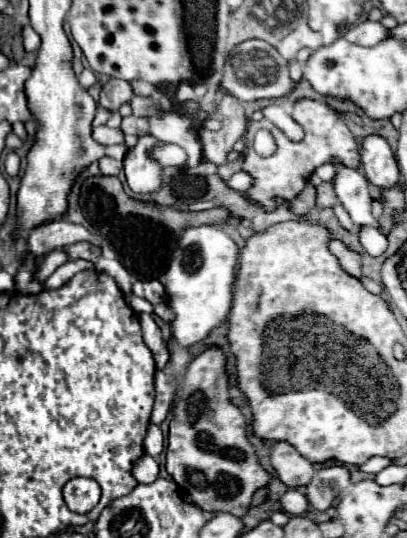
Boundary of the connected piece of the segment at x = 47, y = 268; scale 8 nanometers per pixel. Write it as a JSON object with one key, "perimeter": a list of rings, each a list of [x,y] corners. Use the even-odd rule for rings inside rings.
{"perimeter":[[[52,251],[44,261],[42,261],[42,267],[38,271],[38,279],[40,281],[46,281],[62,263],[68,261],[68,253],[66,251]]]}

